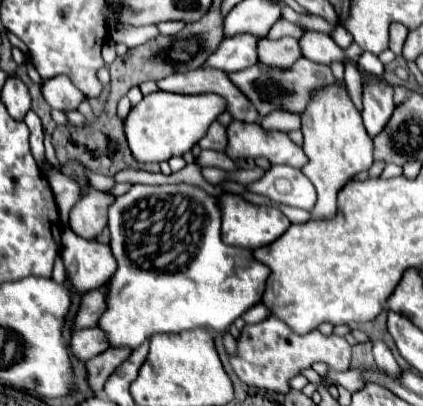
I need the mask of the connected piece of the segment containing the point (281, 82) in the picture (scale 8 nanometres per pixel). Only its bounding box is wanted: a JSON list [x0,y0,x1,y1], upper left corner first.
[229,56,335,116]

